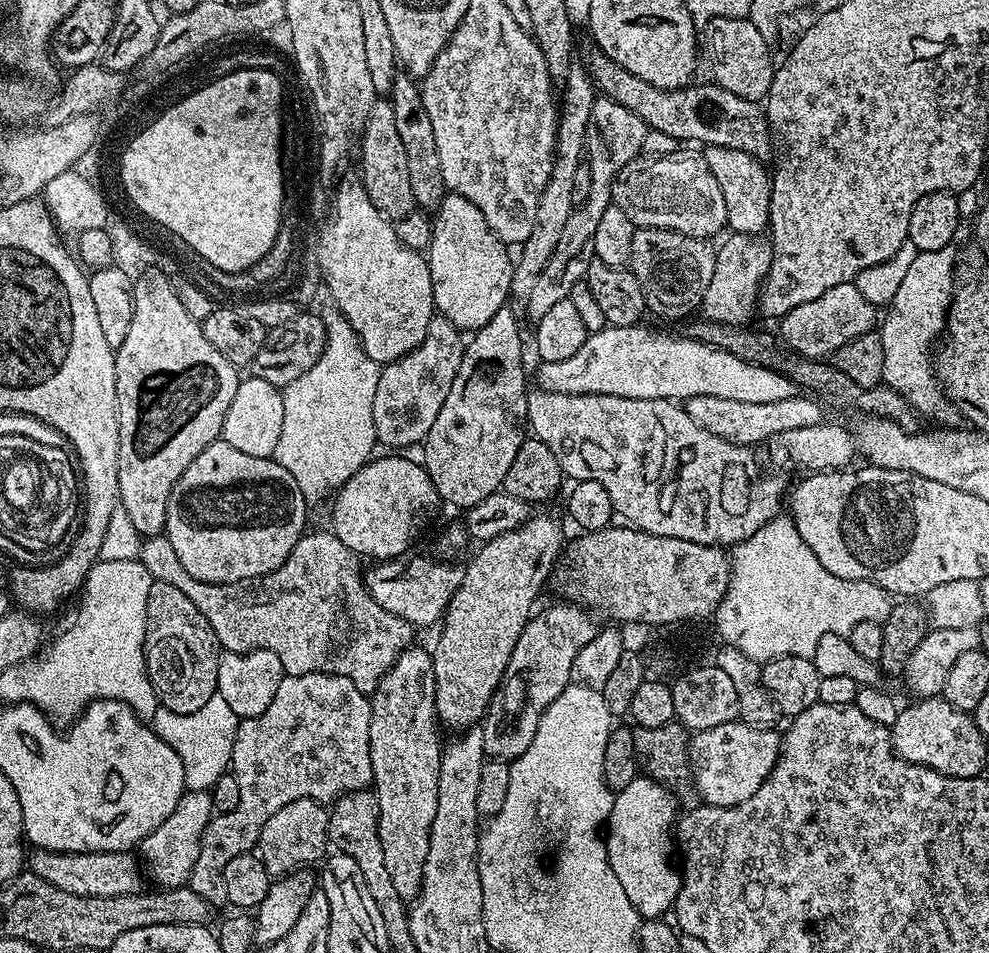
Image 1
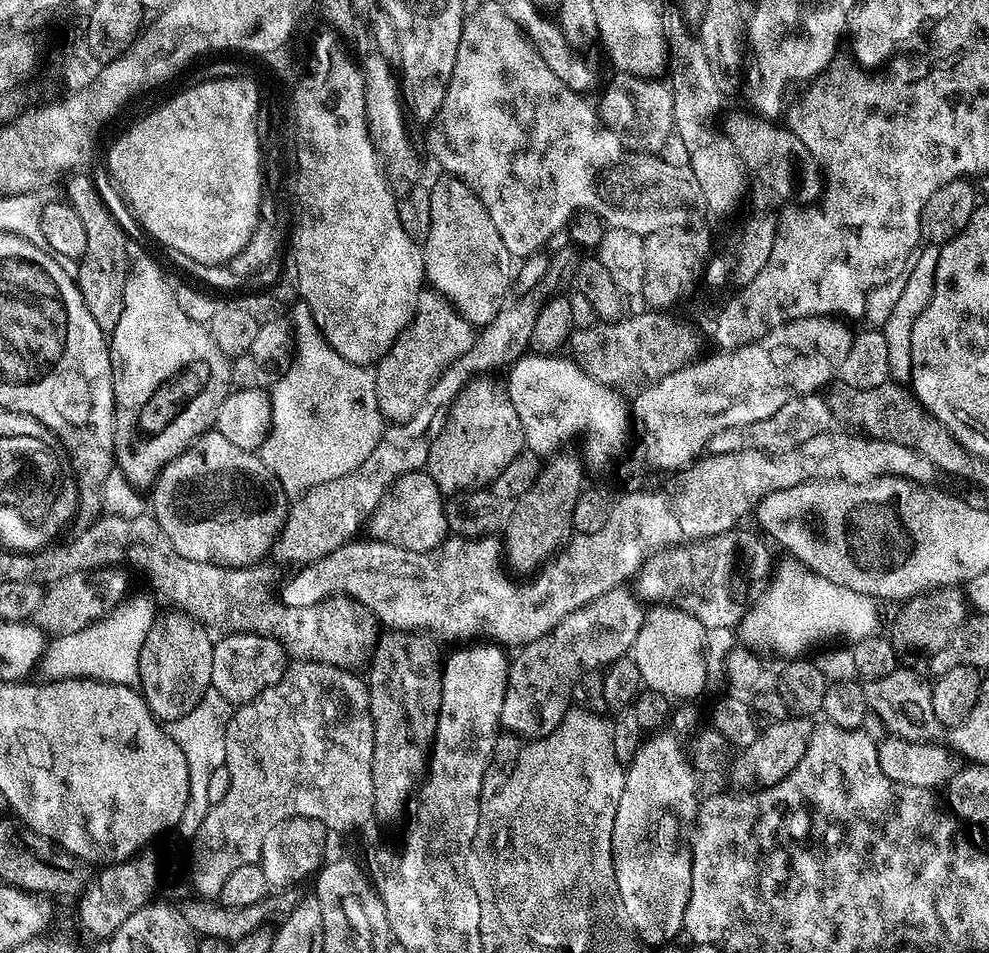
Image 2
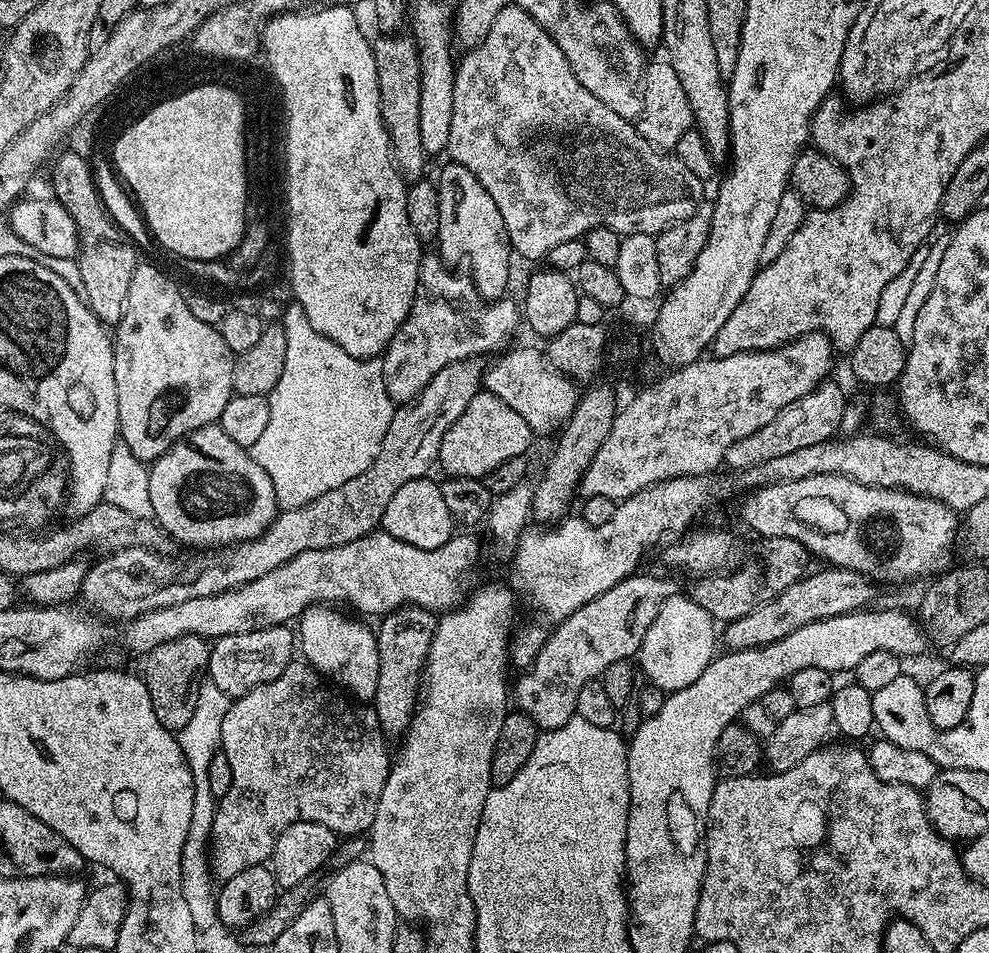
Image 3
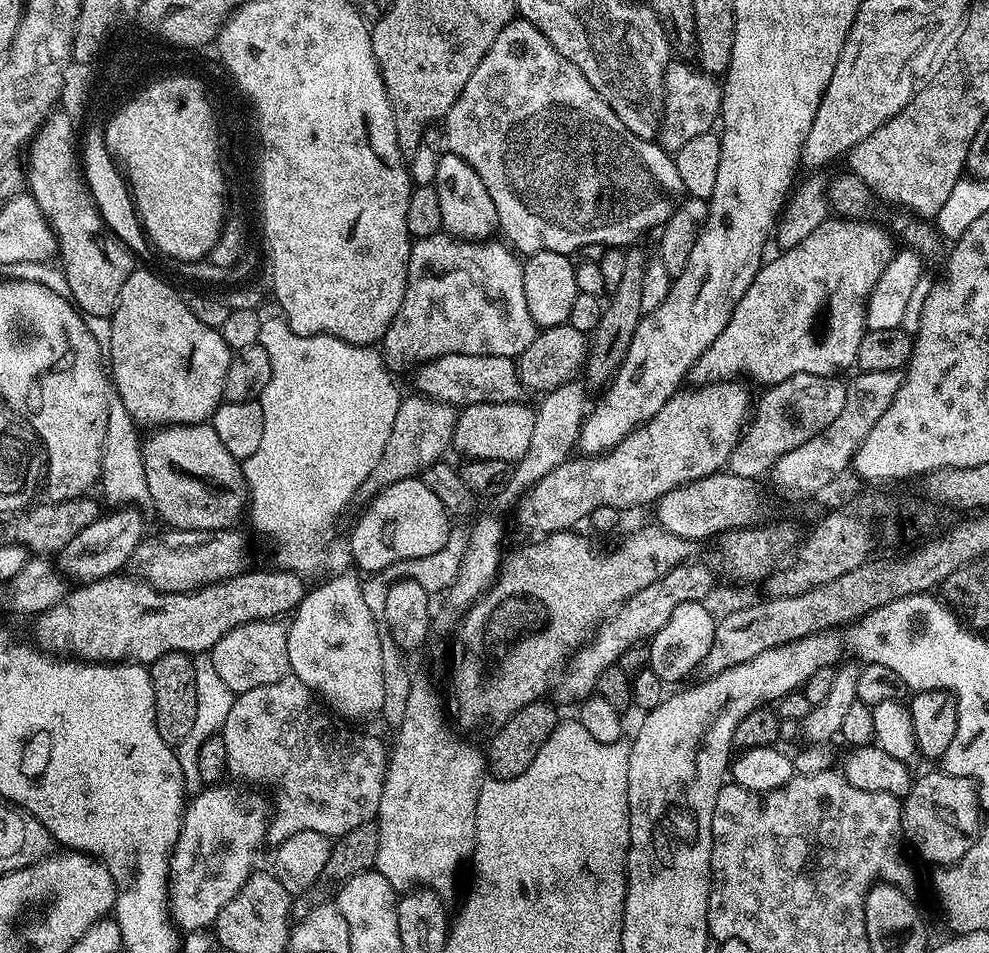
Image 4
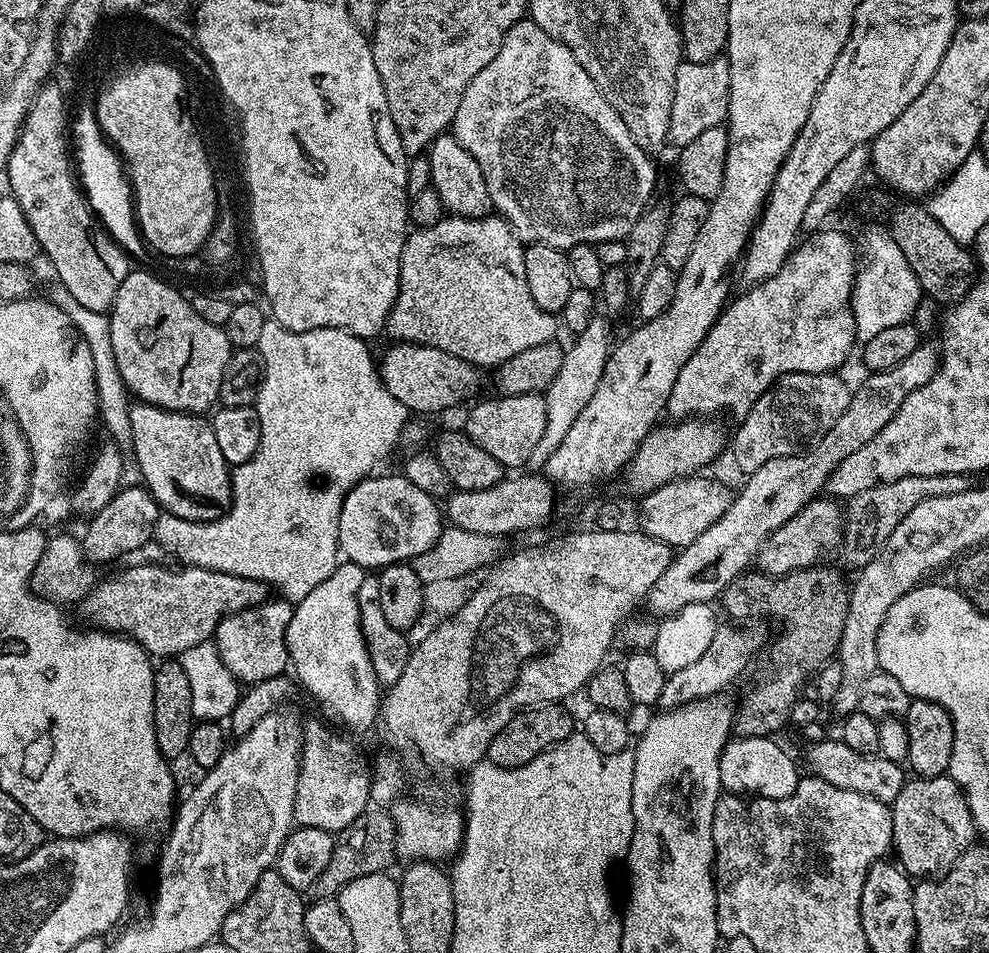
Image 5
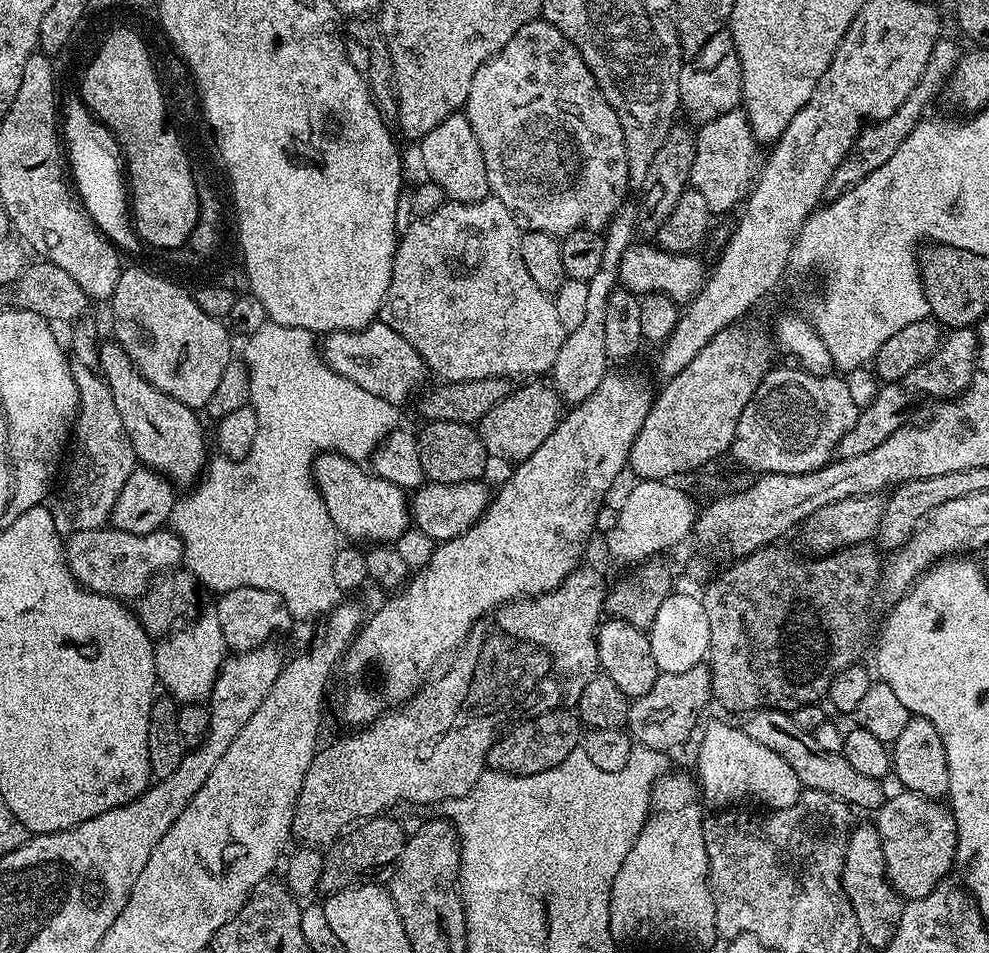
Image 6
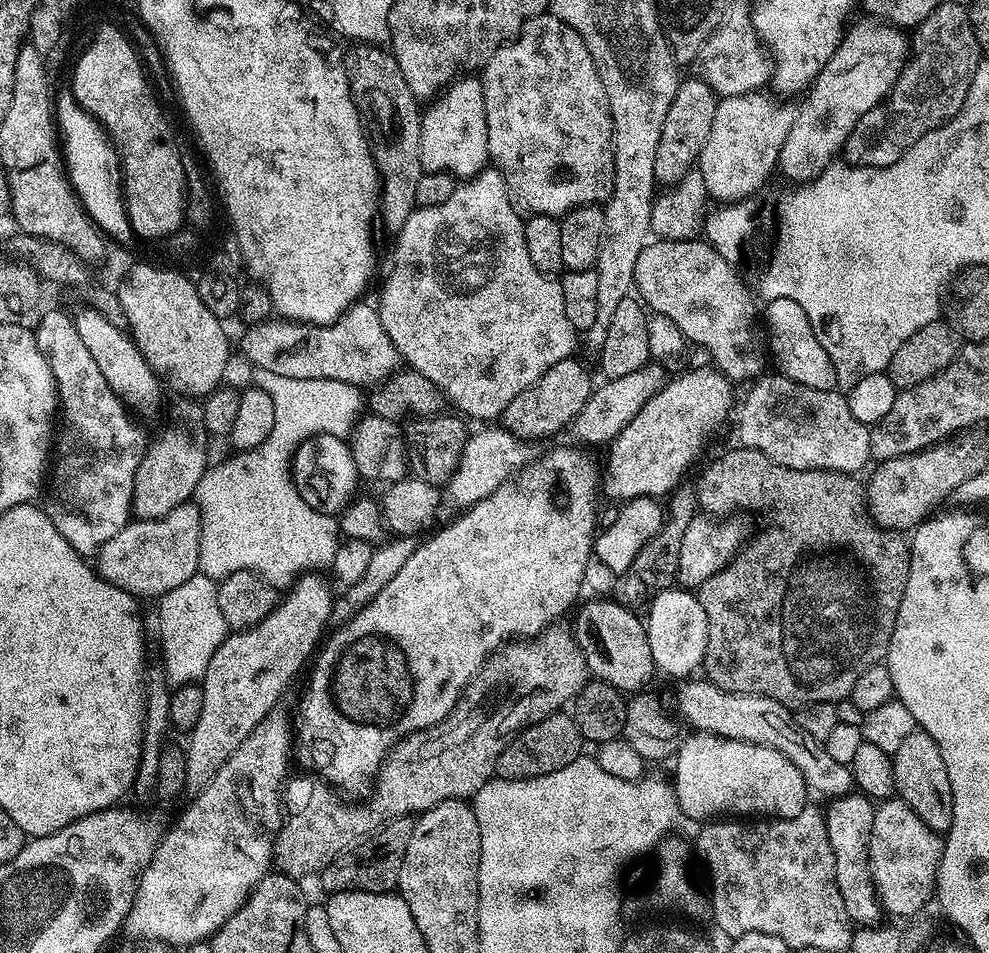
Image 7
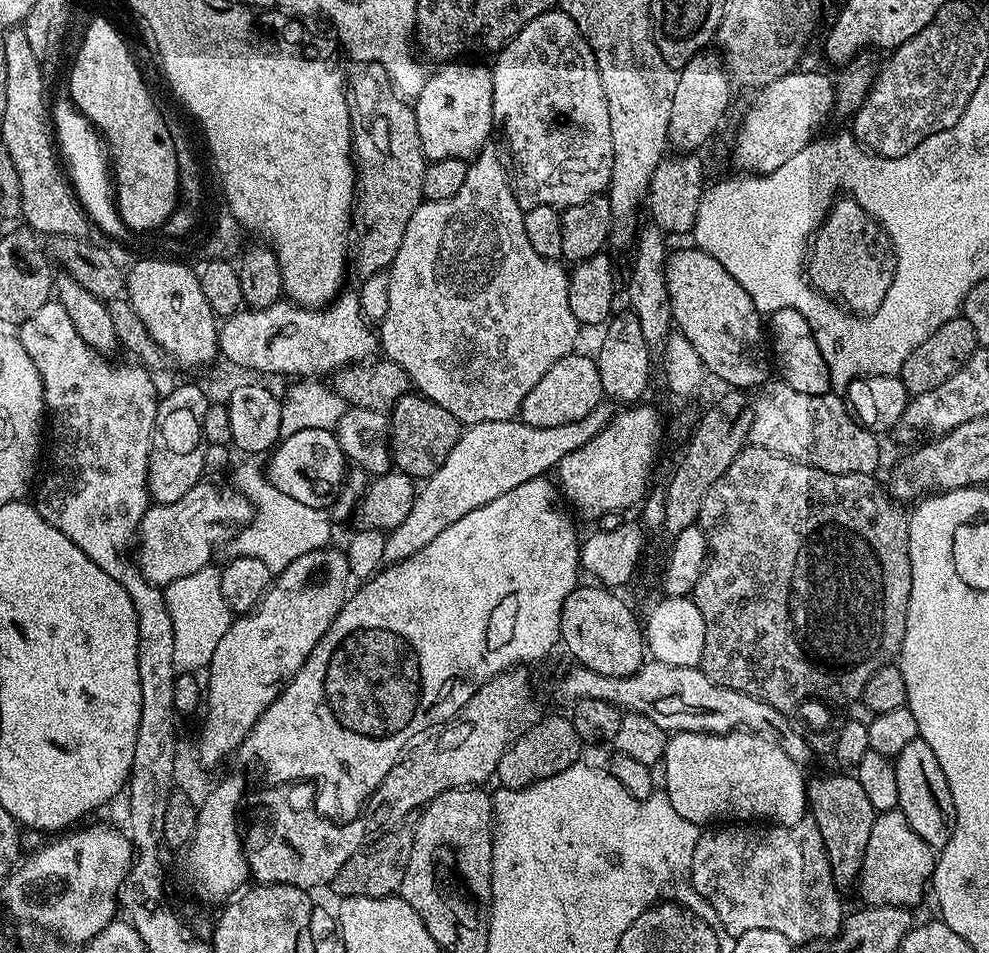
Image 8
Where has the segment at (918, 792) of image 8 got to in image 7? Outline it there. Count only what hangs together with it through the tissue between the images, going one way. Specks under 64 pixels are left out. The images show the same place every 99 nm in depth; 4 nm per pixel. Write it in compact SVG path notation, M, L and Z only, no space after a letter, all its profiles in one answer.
M917 730L909 734L898 746L896 752L891 753L894 766L894 782L896 783L895 795L905 800L935 832L946 834L952 825L952 791L950 790L950 778L946 774L946 762L942 762L942 750L923 730Z

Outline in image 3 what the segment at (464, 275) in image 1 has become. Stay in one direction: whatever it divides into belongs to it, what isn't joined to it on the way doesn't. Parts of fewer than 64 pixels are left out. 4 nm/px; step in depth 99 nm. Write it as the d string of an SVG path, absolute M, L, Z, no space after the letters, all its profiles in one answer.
M448 162L440 177L435 177L434 183L438 190L438 234L435 243L440 244L440 260L448 266L465 264L467 275L485 302L501 299L507 293L504 291L512 276L514 253L508 243L502 214L498 206L494 206L494 198L486 194L486 186L482 186L482 182L478 182L466 166L455 162Z

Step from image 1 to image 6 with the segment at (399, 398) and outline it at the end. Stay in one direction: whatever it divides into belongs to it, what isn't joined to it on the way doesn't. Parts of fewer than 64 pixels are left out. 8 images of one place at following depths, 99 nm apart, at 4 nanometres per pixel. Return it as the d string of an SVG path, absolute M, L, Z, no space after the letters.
M490 194L484 200L469 204L446 202L438 210L434 210L434 214L417 218L410 226L410 230L406 230L399 237L396 257L392 263L390 286L384 295L384 305L380 308L379 319L386 326L398 330L398 334L402 334L402 338L406 338L406 342L410 342L410 346L414 346L414 350L418 350L418 354L426 361L429 369L435 375L436 372L440 375L441 381L477 380L478 378L498 378L499 376L536 378L547 373L551 369L552 363L558 358L558 350L562 350L562 342L566 333L554 310L552 296L540 290L537 283L534 282L534 278L530 278L530 273L526 271L526 262L522 262L522 250L520 249L521 235L522 228L514 213L500 199Z

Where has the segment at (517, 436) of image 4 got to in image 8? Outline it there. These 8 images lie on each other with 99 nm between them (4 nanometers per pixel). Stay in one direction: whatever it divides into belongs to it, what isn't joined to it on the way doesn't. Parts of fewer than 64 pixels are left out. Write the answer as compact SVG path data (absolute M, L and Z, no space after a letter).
M569 354L558 358L542 378L538 378L538 386L526 394L518 416L530 426L545 428L546 426L562 426L568 422L578 422L590 414L605 399L602 390L602 378L598 374L595 359L589 356Z

